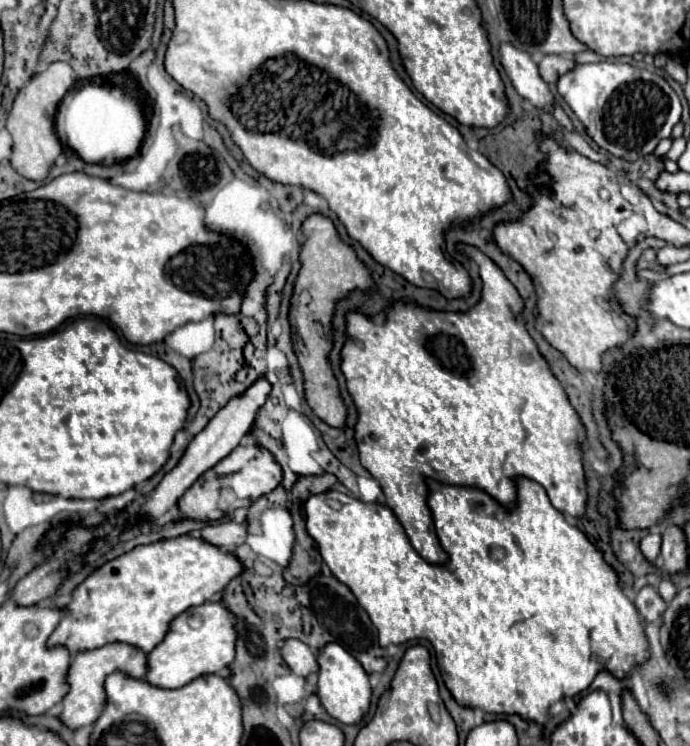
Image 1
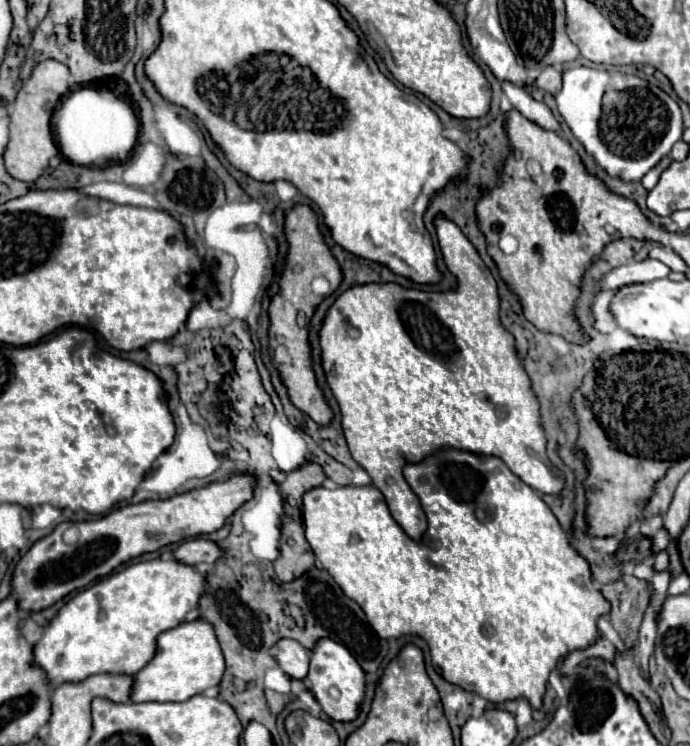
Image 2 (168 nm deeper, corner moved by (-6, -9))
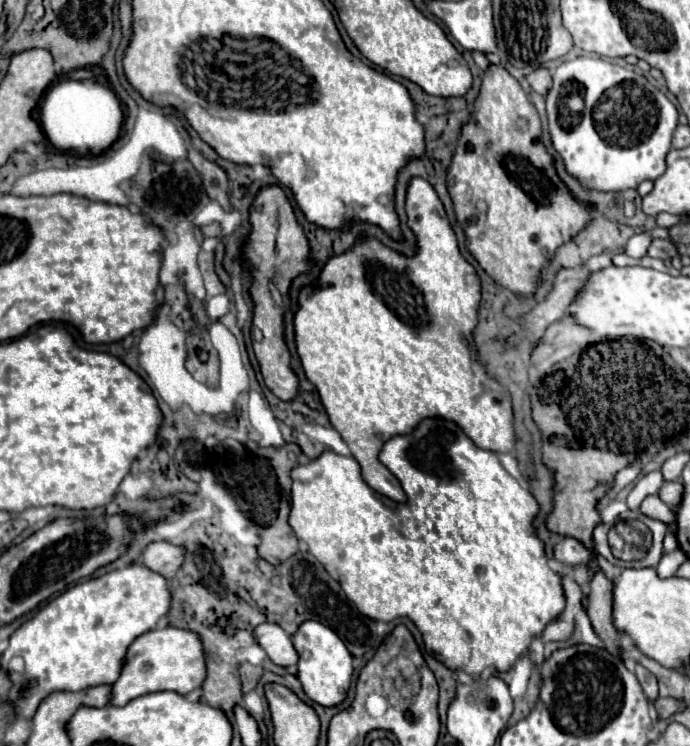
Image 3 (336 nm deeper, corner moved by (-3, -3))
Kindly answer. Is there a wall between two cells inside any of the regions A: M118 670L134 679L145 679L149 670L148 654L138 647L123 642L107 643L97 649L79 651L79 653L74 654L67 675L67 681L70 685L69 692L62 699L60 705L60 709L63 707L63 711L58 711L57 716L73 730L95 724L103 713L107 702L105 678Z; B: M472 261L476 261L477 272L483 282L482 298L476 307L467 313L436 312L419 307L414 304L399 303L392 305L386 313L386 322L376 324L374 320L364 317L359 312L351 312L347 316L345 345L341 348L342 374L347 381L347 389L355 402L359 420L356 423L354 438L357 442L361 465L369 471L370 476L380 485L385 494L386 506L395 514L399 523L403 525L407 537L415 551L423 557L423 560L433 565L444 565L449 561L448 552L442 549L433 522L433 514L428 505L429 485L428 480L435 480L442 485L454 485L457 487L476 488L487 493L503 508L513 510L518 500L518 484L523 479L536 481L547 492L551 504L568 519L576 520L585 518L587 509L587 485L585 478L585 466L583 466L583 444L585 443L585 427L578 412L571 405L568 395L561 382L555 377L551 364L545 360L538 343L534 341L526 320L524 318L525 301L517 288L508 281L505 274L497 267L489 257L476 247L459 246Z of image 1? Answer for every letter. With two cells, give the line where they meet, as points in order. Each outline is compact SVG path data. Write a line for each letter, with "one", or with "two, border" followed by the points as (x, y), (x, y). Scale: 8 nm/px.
A: one
B: one

